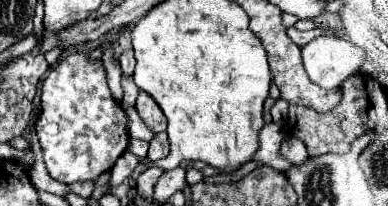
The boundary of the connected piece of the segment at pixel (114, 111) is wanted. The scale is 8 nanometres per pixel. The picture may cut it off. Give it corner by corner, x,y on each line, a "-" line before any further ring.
72,53
48,73
42,87
42,115
36,123
36,133
44,151
46,169
50,177
58,179
60,183
70,185
74,181
94,181
112,169
116,159
126,151
130,137
126,131
124,111
108,89
102,63
88,61
88,53

